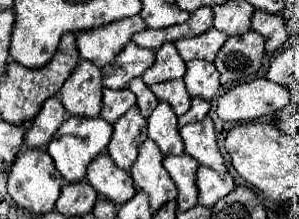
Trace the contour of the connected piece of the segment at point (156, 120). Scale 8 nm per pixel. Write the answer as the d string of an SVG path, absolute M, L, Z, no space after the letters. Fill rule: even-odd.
M158 102L148 118L148 138L152 138L164 156L182 154L184 142L178 132L178 122L172 106L168 102Z

